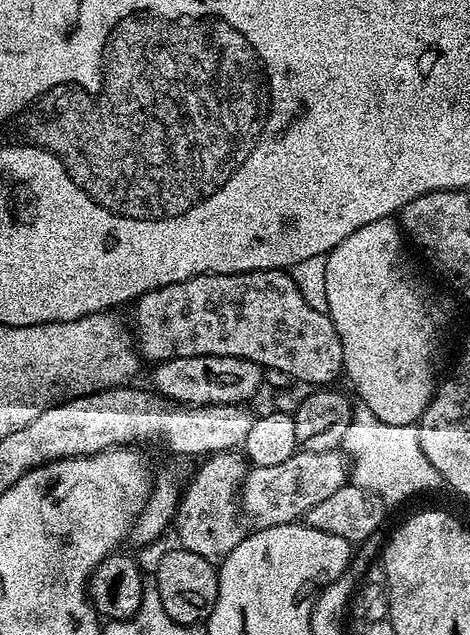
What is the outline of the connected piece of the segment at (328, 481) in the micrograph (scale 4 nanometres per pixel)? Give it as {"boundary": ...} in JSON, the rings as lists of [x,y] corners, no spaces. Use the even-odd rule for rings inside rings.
{"boundary":[[[297,450],[278,466],[253,467],[240,490],[243,515],[256,528],[297,523],[318,502],[330,498],[343,484],[349,483],[350,464],[343,451],[305,452]]]}

